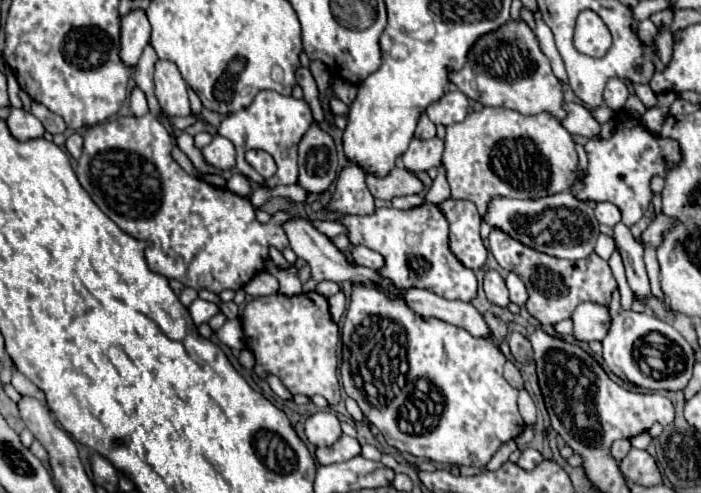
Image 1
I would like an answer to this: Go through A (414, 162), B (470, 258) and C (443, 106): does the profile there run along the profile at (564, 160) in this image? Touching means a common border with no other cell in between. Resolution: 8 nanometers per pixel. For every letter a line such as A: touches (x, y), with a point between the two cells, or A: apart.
A: touches (442, 153)
B: touches (470, 202)
C: touches (459, 121)

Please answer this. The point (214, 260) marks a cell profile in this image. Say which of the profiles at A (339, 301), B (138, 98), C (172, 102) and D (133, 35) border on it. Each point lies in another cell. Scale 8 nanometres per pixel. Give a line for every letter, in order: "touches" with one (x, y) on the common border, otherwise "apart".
A: apart
B: touches (146, 100)
C: touches (154, 84)
D: touches (141, 54)

